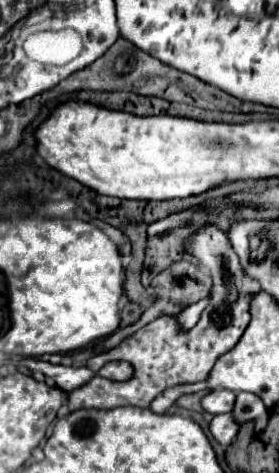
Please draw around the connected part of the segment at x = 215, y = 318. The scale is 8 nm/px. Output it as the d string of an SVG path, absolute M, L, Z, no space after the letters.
M215 226L201 228L191 240L185 244L187 252L193 254L211 274L213 278L213 292L211 302L203 310L199 322L191 330L183 330L177 316L161 316L123 340L113 350L93 356L87 366L97 372L107 362L113 360L125 360L133 366L133 376L129 380L117 382L101 376L93 376L85 386L79 386L69 394L69 412L81 410L81 408L117 408L117 406L139 406L149 408L149 404L165 392L167 388L181 386L181 384L195 384L207 378L209 370L213 368L215 360L229 352L239 338L243 336L251 316L249 316L249 296L259 292L259 284L245 276L245 272L239 266L239 258L231 248L231 242L227 236L217 230Z

